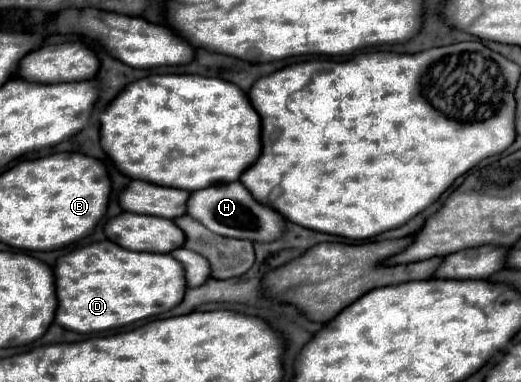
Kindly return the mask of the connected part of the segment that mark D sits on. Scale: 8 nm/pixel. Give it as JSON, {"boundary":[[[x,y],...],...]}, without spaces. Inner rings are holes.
{"boundary":[[[111,240],[79,246],[53,264],[57,310],[55,322],[79,334],[121,328],[137,320],[169,312],[183,300],[183,268],[171,254],[133,252]]]}

